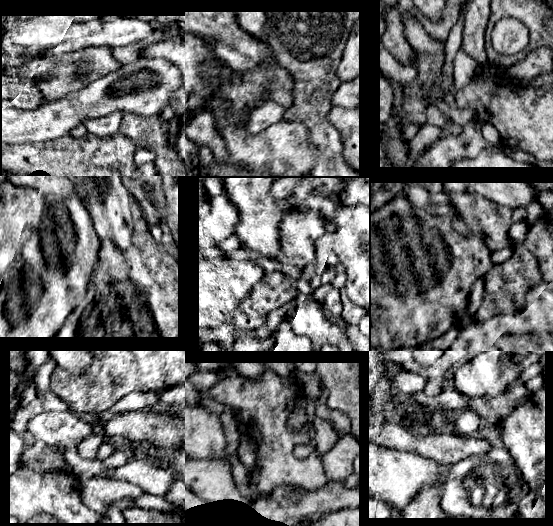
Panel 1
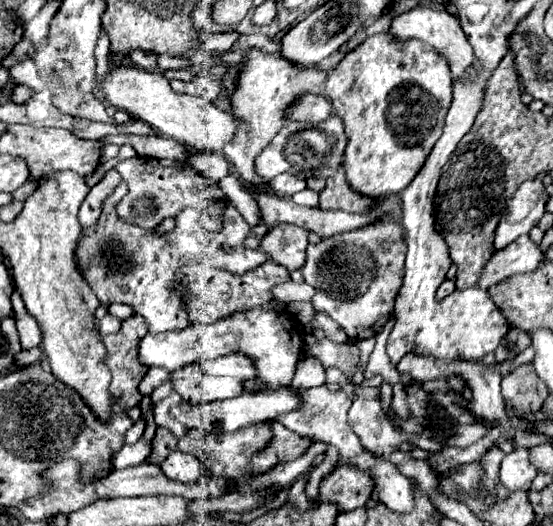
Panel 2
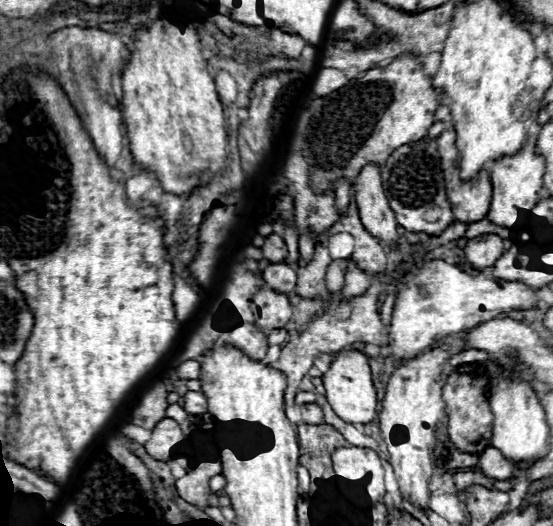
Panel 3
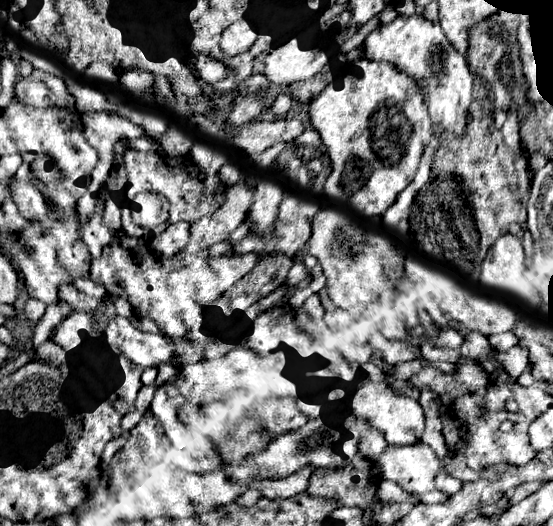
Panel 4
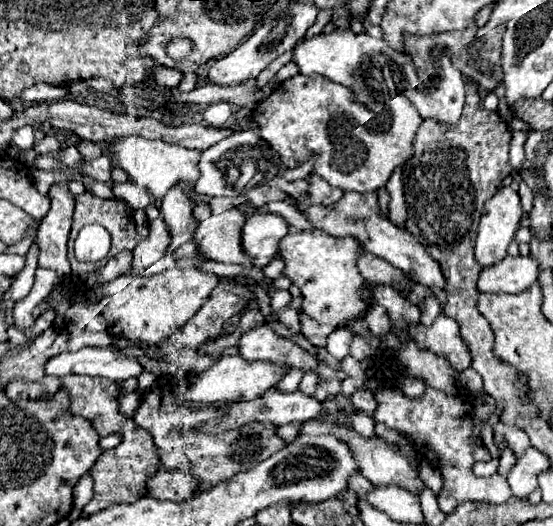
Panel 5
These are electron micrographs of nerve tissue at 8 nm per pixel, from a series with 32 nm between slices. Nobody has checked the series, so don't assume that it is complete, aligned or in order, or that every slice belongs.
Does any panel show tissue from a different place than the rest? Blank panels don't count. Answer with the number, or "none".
3

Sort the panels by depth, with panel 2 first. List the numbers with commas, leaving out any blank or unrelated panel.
2, 4, 1, 5

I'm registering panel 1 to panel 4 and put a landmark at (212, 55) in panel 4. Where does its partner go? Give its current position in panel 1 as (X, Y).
(406, 367)

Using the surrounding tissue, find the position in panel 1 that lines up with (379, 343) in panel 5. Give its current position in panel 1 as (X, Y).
(191, 150)

